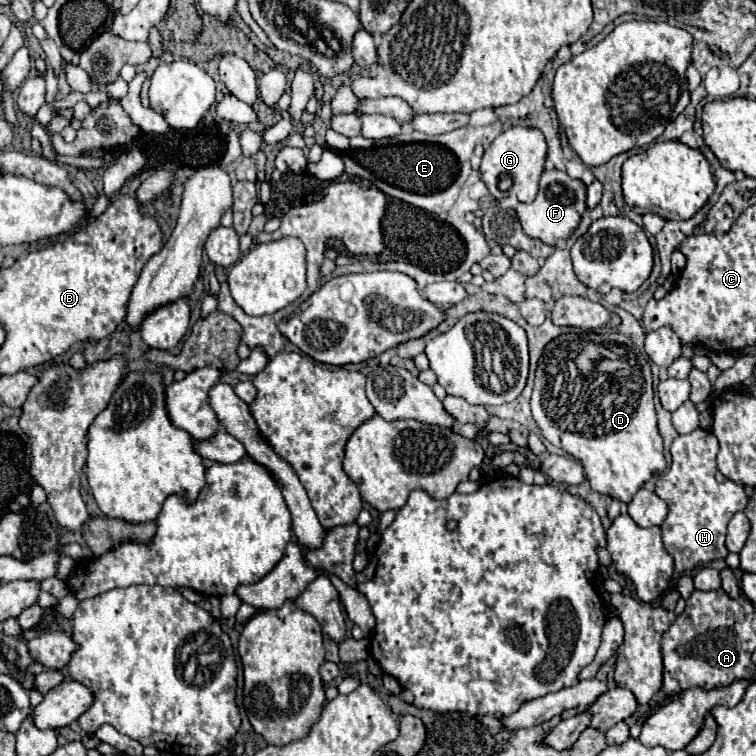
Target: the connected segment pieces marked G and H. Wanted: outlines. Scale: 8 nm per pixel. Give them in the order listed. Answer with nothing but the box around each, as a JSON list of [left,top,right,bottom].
[[479,126,547,202],[655,430,747,584]]

